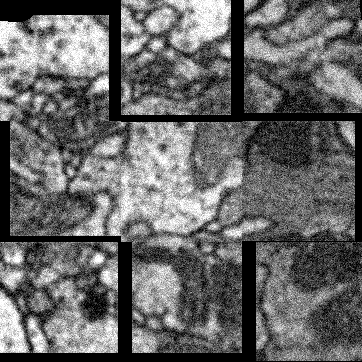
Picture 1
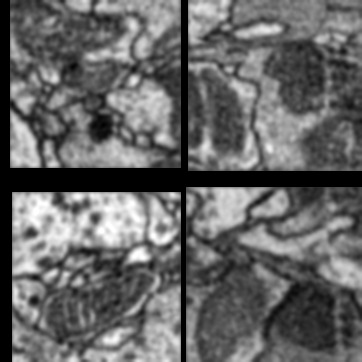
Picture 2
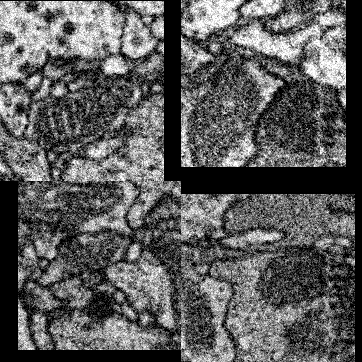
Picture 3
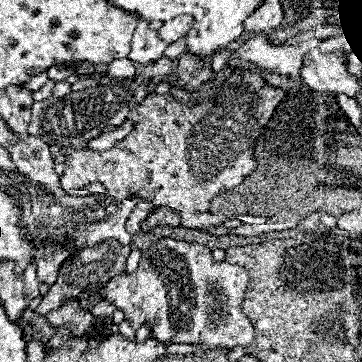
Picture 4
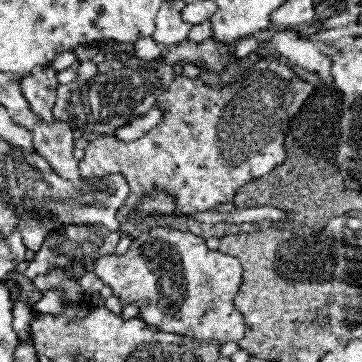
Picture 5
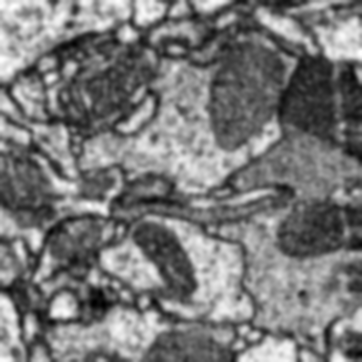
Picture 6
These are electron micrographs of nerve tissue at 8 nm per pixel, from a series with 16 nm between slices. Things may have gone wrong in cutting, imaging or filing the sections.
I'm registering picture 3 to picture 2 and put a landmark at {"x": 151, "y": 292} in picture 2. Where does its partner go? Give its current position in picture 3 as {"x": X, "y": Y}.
{"x": 131, "y": 106}

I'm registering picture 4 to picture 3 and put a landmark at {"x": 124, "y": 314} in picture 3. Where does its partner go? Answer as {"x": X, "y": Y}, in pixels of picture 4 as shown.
{"x": 122, "y": 336}

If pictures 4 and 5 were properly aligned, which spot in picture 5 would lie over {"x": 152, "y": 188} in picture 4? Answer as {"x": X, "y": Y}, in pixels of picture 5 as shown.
{"x": 177, "y": 183}

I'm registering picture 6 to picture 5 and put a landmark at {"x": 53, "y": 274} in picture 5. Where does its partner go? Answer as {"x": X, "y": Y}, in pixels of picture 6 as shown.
{"x": 59, "y": 278}

